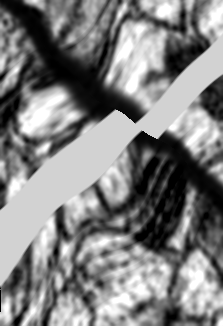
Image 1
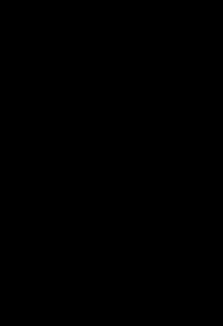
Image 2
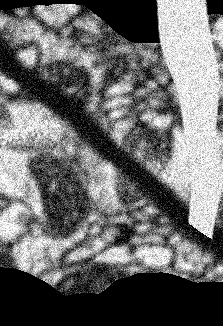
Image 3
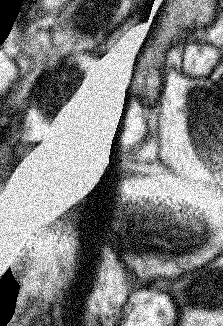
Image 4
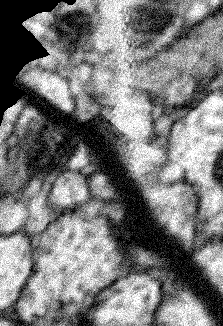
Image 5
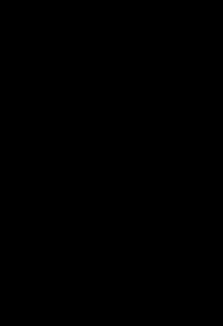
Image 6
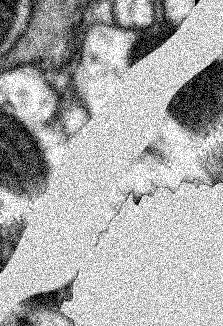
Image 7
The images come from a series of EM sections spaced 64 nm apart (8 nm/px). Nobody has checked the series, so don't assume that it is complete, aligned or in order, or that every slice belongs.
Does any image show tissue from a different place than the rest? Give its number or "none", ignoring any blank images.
3

